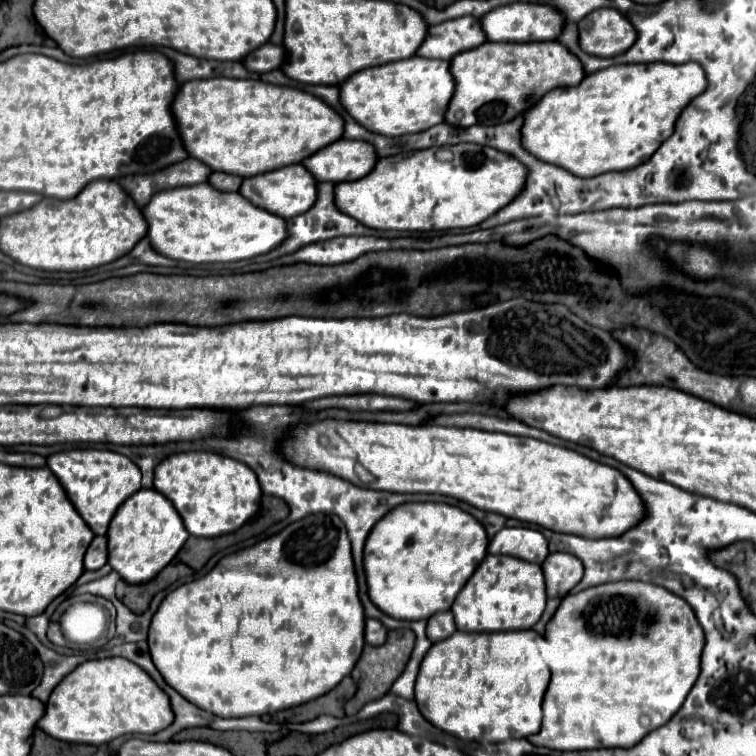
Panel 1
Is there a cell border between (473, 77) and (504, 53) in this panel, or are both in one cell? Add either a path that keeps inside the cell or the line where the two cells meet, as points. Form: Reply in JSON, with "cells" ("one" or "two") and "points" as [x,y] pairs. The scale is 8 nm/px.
{"cells":"one","points":[[472,59],[481,52]]}

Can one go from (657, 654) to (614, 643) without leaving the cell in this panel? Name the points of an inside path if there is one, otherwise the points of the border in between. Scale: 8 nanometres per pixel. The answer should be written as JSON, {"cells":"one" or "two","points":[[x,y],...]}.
{"cells":"one","points":[[636,651]]}

